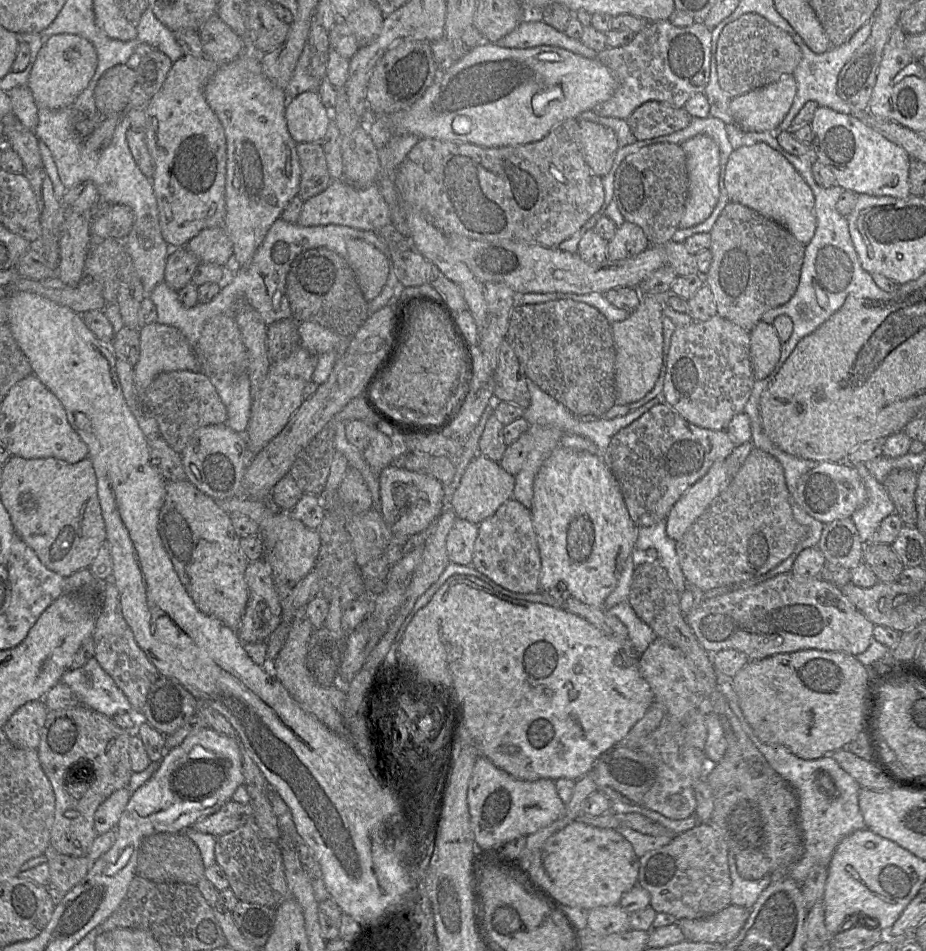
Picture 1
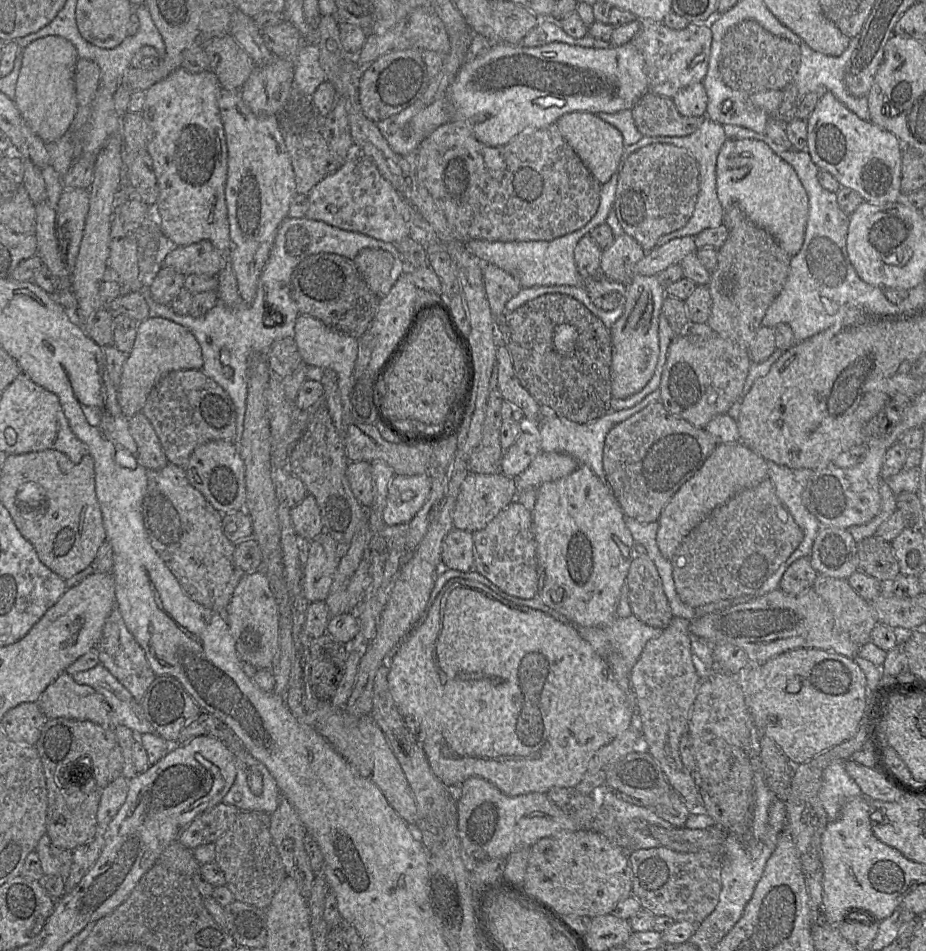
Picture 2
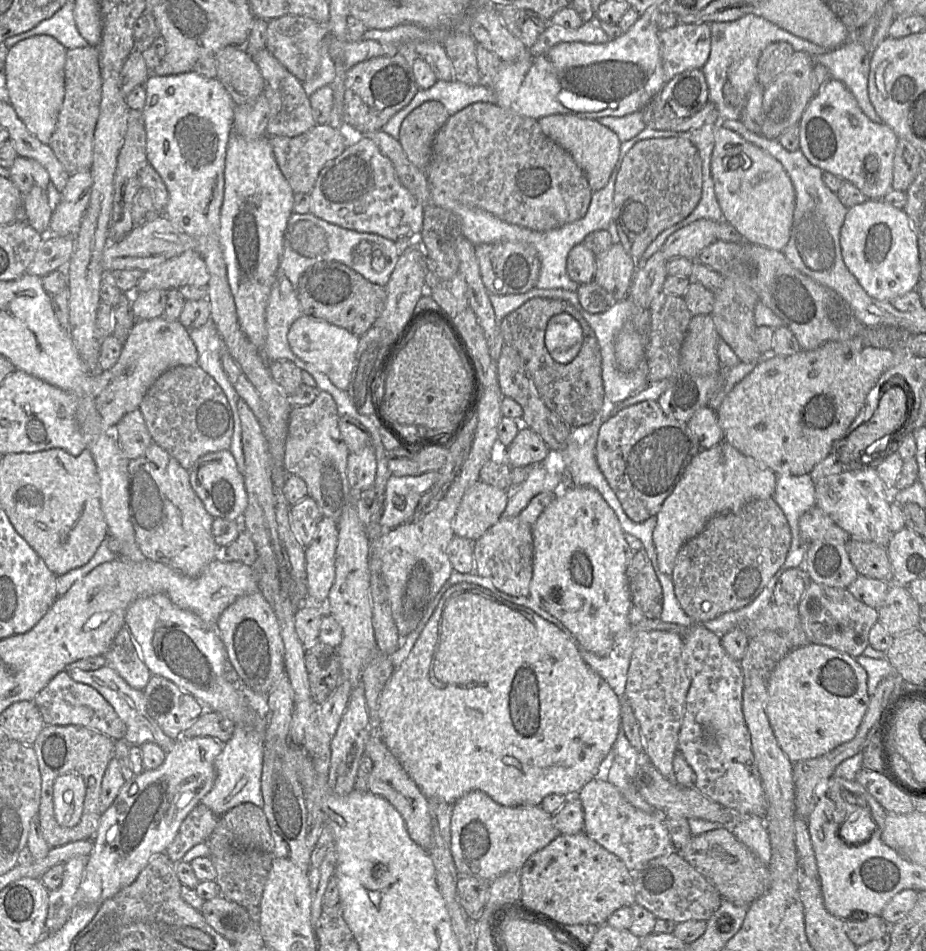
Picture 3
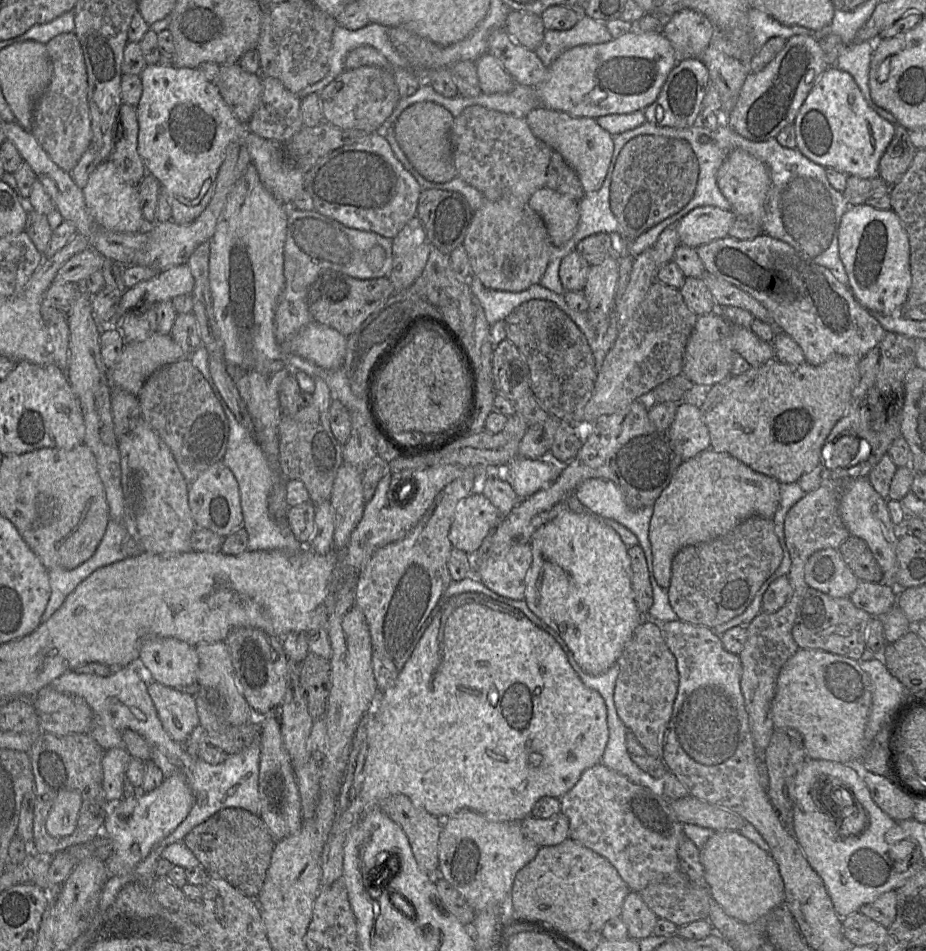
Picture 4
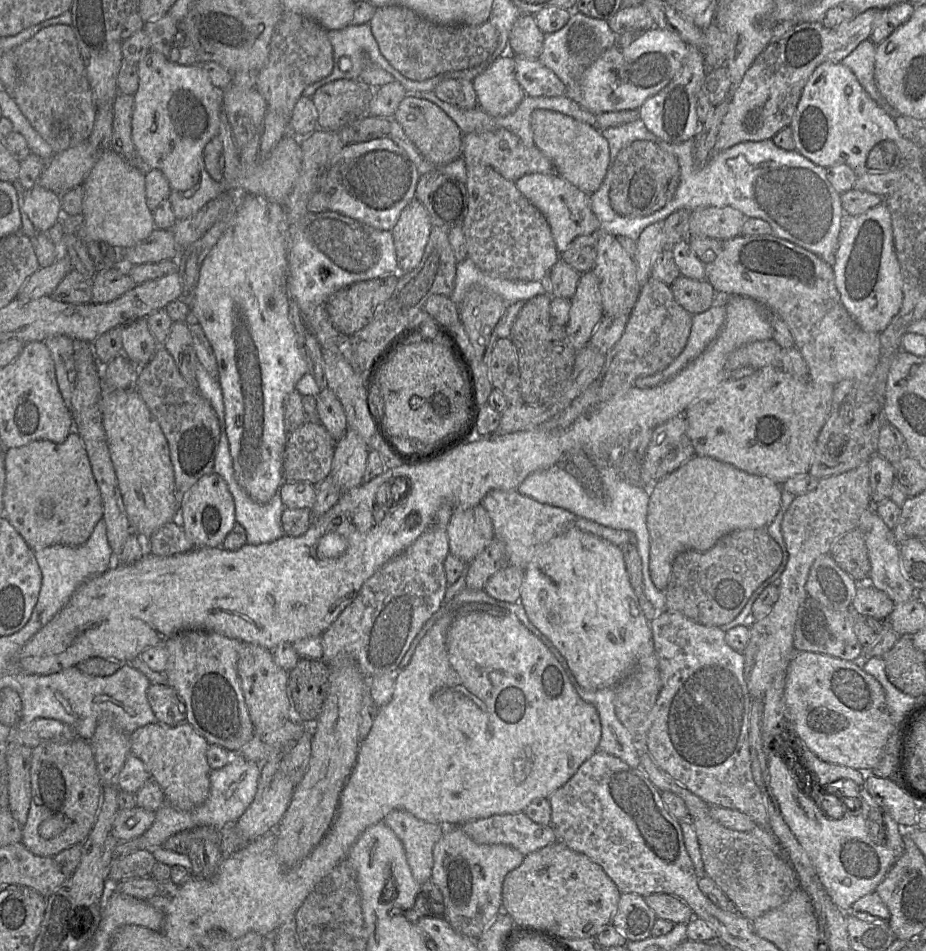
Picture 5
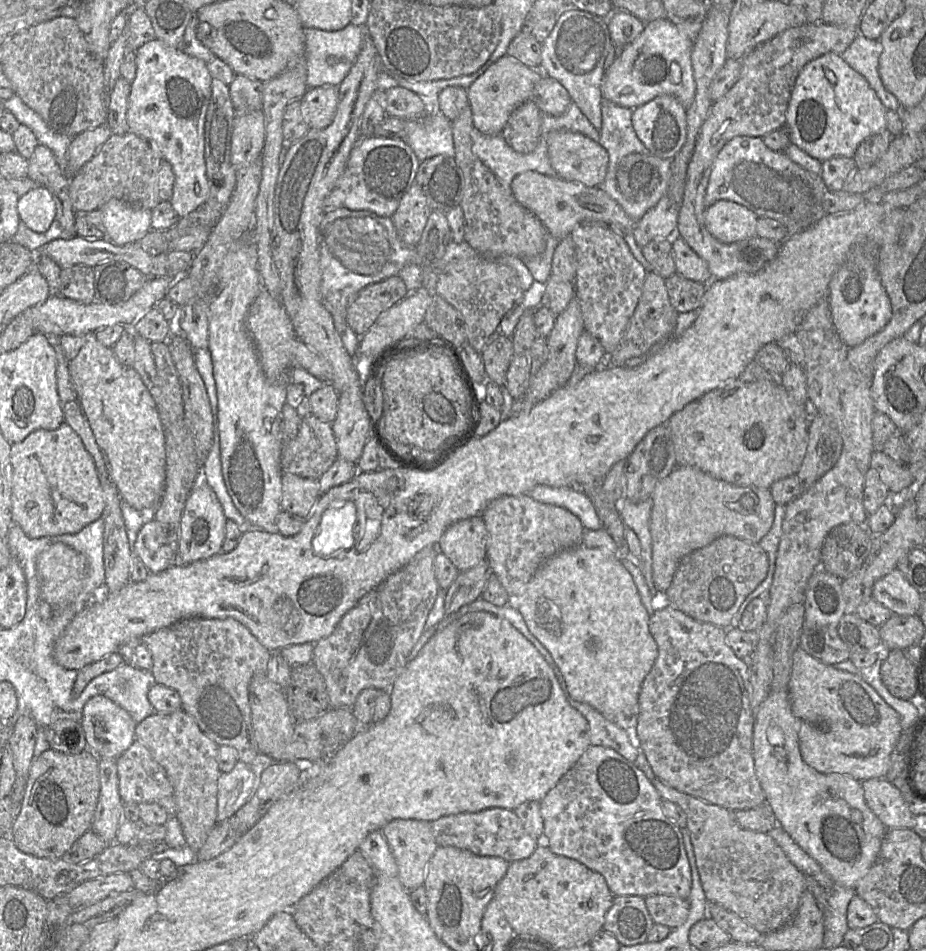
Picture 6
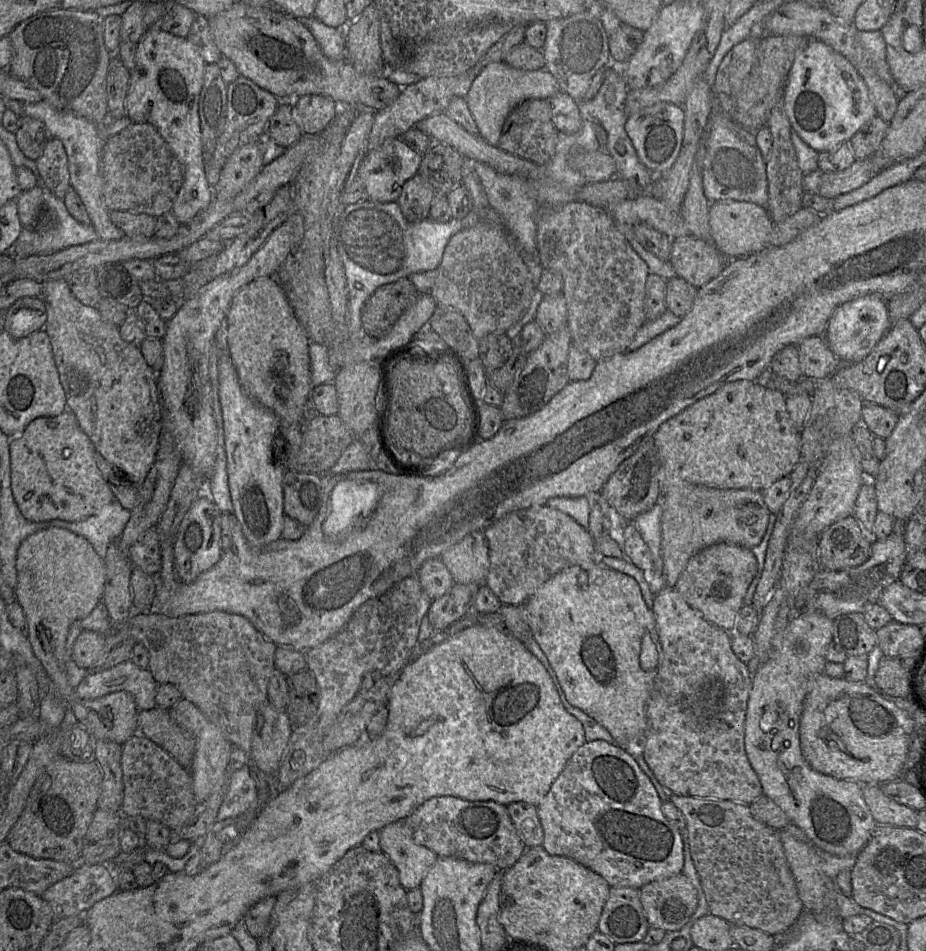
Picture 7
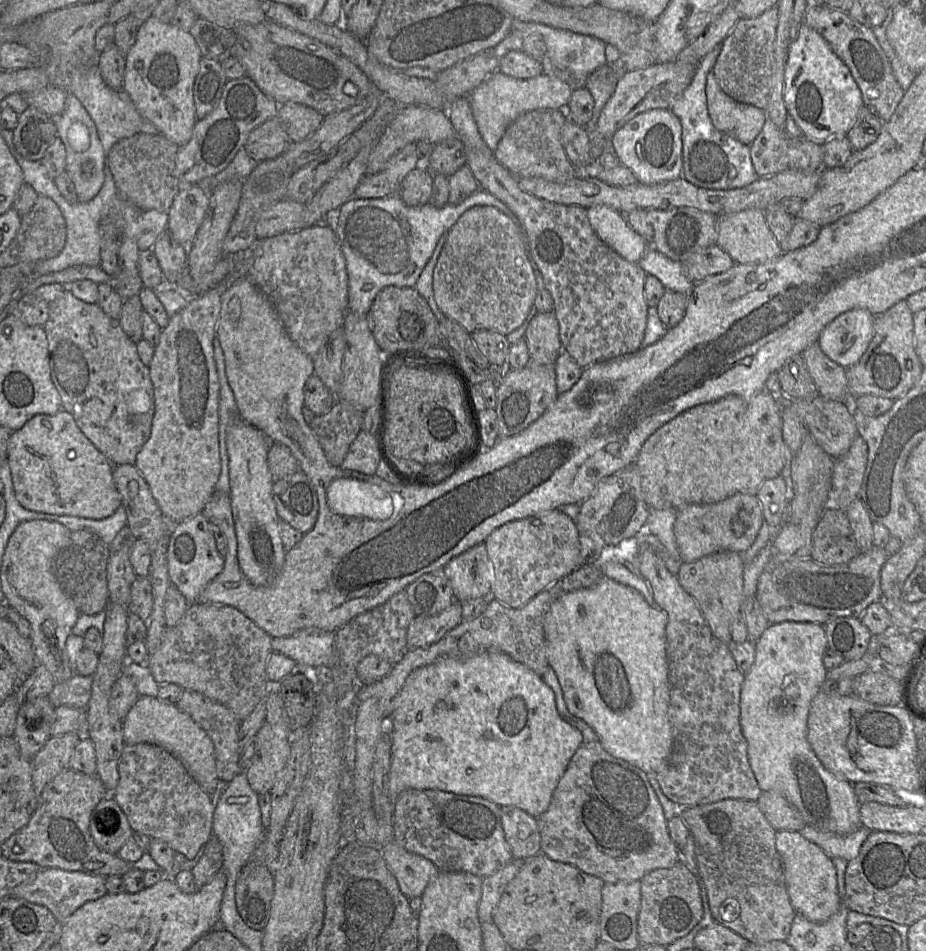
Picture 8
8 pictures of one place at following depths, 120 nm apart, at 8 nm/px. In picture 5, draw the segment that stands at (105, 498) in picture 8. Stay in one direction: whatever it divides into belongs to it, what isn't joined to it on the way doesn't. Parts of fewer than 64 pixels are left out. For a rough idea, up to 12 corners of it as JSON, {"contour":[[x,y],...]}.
{"contour":[[76,431],[5,450],[4,515],[33,551],[103,507]]}

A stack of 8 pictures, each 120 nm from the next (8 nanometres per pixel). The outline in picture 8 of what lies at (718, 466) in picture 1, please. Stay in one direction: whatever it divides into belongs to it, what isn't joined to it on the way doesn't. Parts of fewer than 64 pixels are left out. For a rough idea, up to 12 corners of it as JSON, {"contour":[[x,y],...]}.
{"contour":[[756,495],[677,510],[680,560],[745,552],[763,522]]}

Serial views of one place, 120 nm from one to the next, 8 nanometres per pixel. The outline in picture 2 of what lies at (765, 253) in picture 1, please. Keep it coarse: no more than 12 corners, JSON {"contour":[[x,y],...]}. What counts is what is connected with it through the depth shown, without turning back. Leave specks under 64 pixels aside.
{"contour":[[738,205],[707,324],[749,349],[792,257]]}

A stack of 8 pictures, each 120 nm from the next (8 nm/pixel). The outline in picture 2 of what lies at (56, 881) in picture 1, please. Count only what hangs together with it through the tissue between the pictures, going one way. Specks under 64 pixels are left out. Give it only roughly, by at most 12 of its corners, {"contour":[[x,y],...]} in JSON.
{"contour":[[44,834],[36,848],[44,876],[68,876],[72,851]]}

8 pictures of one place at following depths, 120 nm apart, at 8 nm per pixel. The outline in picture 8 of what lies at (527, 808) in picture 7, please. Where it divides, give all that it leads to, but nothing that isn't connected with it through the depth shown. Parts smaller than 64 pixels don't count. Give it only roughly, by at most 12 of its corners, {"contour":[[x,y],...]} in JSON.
{"contour":[[500,807],[513,860],[541,853],[537,818]]}

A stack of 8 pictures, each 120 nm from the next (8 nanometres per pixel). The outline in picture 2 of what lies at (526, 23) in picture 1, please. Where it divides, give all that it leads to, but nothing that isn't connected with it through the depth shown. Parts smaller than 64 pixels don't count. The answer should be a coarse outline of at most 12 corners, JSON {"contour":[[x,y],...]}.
{"contour":[[540,22],[520,45],[540,47],[553,42],[588,48],[609,48],[589,34],[573,38],[558,22]]}

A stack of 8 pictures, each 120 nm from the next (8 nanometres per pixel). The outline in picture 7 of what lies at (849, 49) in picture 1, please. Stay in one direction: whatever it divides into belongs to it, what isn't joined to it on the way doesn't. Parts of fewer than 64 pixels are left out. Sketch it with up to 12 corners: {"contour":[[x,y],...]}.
{"contour":[[881,30],[858,31],[858,40],[878,76],[897,101],[906,91],[894,80]]}

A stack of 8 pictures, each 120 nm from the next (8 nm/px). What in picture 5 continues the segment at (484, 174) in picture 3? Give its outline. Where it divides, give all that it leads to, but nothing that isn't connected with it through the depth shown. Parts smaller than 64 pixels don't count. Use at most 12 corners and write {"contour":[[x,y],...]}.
{"contour":[[505,128],[464,134],[468,165],[516,182],[554,174],[535,145]]}

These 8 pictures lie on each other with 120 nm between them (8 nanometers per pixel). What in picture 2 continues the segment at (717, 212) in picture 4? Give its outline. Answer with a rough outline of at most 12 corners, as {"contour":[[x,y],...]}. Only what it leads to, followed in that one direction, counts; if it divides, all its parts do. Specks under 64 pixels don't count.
{"contour":[[694,237],[656,246],[631,270],[657,276],[697,251]]}

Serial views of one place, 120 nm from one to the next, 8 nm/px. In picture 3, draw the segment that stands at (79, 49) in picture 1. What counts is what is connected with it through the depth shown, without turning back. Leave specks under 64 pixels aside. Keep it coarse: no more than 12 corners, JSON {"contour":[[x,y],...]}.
{"contour":[[49,35],[9,48],[9,103],[48,145],[67,49]]}

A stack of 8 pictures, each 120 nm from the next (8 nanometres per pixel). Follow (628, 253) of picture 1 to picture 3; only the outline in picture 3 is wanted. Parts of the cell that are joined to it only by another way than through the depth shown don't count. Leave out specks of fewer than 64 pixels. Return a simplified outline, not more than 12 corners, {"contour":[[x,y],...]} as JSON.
{"contour":[[620,242],[597,256],[594,281],[624,299],[637,266]]}

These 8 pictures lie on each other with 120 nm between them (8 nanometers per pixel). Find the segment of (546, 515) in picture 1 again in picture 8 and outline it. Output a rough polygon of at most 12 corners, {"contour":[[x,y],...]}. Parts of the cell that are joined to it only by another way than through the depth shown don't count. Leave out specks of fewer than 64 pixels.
{"contour":[[608,577],[544,618],[568,711],[664,768],[667,615]]}

